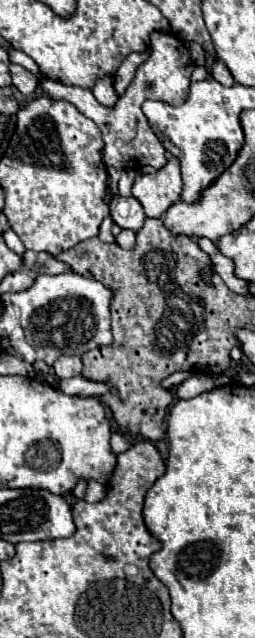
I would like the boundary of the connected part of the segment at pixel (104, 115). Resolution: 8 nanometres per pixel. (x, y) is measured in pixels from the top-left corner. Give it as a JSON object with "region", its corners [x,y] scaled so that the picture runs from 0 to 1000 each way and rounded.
{"region":[[[596,50],[596,85],[588,91],[541,103],[510,135],[486,141],[486,147],[463,154],[463,160],[439,169],[400,166],[361,141],[314,138],[314,135],[259,135],[220,125],[173,125],[157,135],[196,154],[220,157],[267,157],[282,160],[329,182],[369,188],[408,213],[408,235],[400,248],[416,260],[447,260],[455,266],[478,263],[549,263],[549,260],[596,260],[635,263],[651,257],[651,235],[635,223],[612,216],[612,210],[588,204],[573,182],[557,179],[557,160],[565,157],[635,157],[675,166],[698,166],[729,160],[737,138],[745,138],[745,119],[761,110],[761,97],[745,94],[745,85],[729,78],[729,69],[698,63],[667,50]]]}

